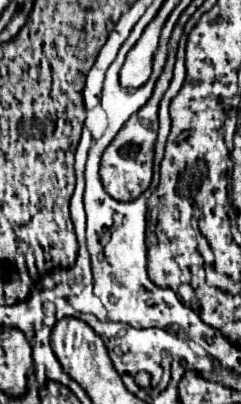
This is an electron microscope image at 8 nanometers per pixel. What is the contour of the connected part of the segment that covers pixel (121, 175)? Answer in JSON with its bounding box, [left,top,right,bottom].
[101,17,187,201]

